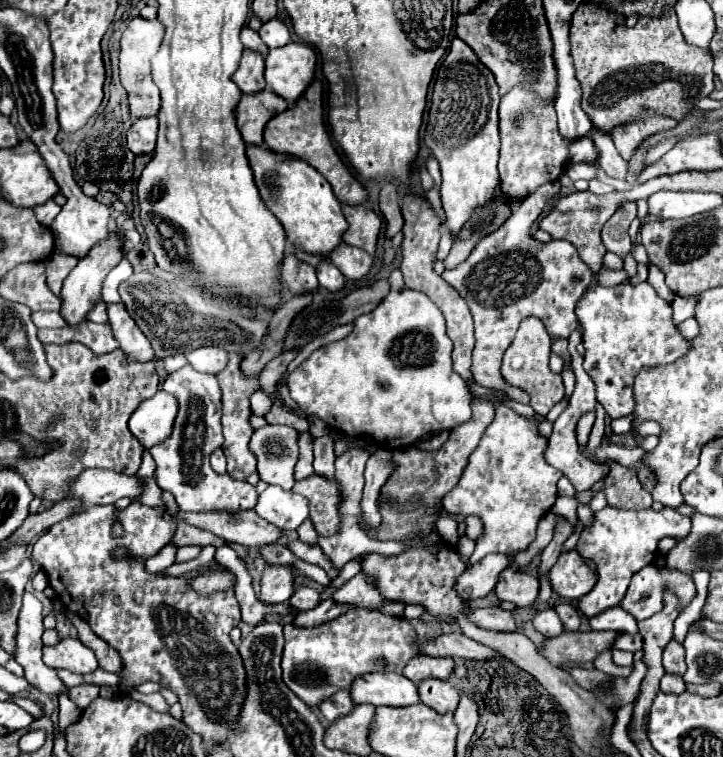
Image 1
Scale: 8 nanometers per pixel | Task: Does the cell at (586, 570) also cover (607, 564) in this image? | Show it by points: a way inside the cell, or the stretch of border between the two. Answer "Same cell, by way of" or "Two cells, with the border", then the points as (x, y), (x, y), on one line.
Two cells, with the border (576, 548), (576, 551), (583, 554), (586, 559), (594, 561), (598, 574), (598, 582), (594, 585), (592, 591), (582, 598)

